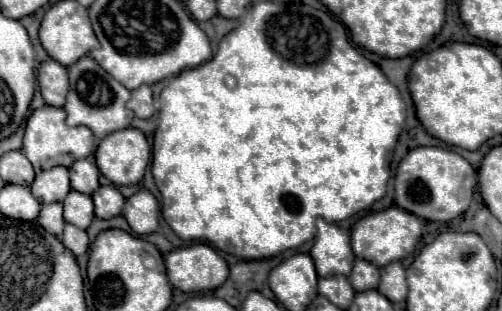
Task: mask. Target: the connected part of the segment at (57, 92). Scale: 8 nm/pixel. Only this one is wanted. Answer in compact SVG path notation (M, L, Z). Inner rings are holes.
M54 59L44 61L38 69L38 83L46 105L64 107L68 93L68 73L64 65L60 65Z

